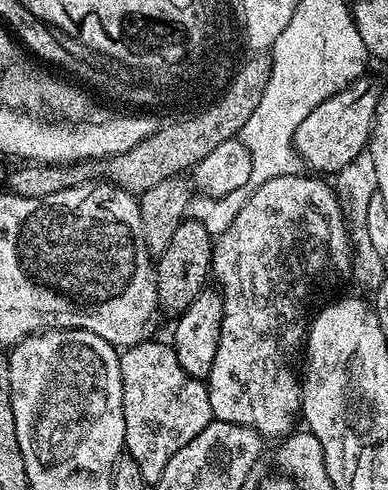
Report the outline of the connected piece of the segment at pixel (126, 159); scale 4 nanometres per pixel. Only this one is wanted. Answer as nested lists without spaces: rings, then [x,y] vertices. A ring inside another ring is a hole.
[[[267,51],[254,53],[256,60],[250,60],[248,66],[240,66],[239,70],[234,72],[234,86],[218,107],[196,120],[161,125],[150,138],[142,140],[128,152],[109,156],[102,164],[105,174],[103,177],[118,188],[139,196],[144,190],[150,190],[152,186],[164,182],[168,177],[191,171],[208,154],[216,150],[220,143],[235,139],[241,133],[244,123],[248,122],[260,104],[261,95],[264,94],[271,77],[272,60],[269,53]]]

